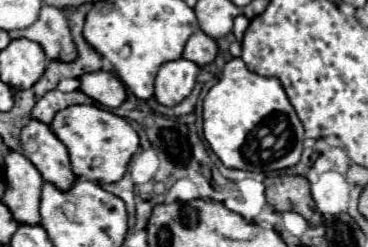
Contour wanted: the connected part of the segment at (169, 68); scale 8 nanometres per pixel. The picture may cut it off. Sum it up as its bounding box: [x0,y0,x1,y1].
[155,58,199,106]

